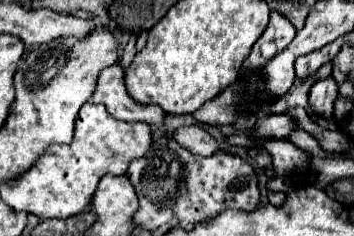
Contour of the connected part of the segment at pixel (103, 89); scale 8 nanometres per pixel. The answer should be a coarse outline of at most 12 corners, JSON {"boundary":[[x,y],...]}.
{"boundary":[[102,69],[92,103],[120,121],[140,121],[164,131],[160,105],[128,97],[124,69]]}

